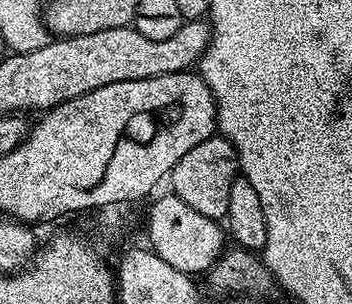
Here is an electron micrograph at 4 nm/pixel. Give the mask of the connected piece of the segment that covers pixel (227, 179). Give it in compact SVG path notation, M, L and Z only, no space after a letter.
M216 133L210 139L201 141L201 145L193 145L181 161L172 169L169 176L170 190L185 205L197 209L197 213L205 213L205 217L219 221L224 218L229 209L229 193L233 190L233 181L240 178L239 158L235 147L228 139Z

